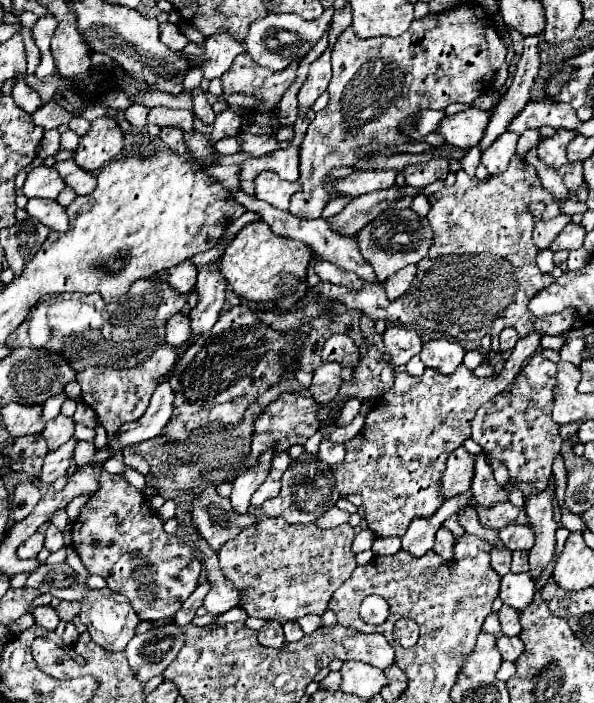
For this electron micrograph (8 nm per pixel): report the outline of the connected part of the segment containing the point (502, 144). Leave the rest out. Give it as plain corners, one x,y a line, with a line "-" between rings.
504,133
500,135
484,153
482,153
482,165
488,169
490,175
500,175
506,171
512,155
516,153
518,133

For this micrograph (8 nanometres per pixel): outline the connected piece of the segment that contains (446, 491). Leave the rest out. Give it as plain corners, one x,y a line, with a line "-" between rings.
458,447
446,463
446,471
442,475
442,489
444,497
454,497
466,493
472,485
474,475
474,455
468,453
464,447

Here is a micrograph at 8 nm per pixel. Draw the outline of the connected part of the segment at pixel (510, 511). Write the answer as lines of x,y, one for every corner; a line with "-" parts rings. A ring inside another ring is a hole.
510,501
506,503
498,503
496,507
492,507
492,511
480,511
480,507
476,507
478,515
480,515
480,523
484,523
486,527
494,527
494,529
500,529
508,523
520,523
520,525
530,525
528,521
528,515
522,507
516,507
512,505

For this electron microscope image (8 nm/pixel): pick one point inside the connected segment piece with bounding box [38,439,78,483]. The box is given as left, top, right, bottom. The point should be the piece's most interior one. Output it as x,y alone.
56,462

